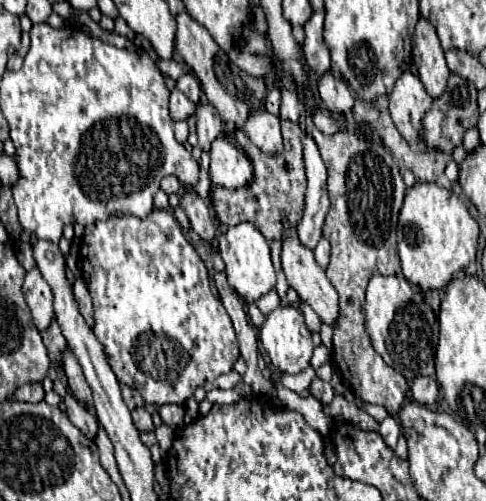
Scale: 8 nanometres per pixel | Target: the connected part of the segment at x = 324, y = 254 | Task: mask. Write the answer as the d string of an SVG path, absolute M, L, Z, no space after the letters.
M322 238L318 242L318 246L314 248L314 258L316 262L320 264L320 268L326 268L328 266L328 258L330 258L330 242L326 238Z

